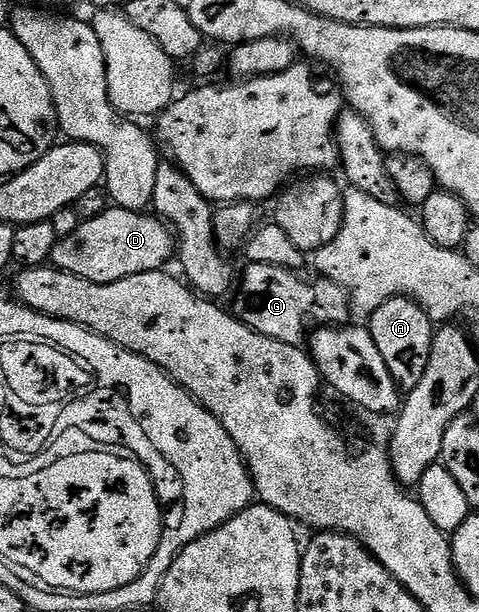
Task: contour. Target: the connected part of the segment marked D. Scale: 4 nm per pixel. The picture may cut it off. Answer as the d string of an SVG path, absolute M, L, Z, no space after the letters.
M114 205L108 208L92 219L84 218L73 233L60 237L51 254L50 266L85 281L112 283L125 281L125 277L137 277L137 273L164 270L166 263L176 258L177 236L158 215Z

